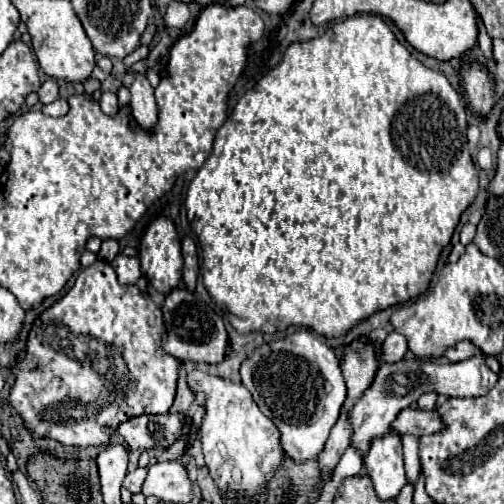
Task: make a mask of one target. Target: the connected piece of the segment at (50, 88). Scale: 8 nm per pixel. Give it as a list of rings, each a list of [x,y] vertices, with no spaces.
[[[45,80],[39,90],[37,90],[37,96],[39,96],[39,104],[49,104],[49,102],[55,102],[59,98],[59,92],[57,92],[57,82],[55,80]]]

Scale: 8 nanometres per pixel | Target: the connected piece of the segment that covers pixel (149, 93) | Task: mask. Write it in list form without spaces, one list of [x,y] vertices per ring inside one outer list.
[[[137,76],[137,82],[133,82],[129,92],[131,92],[131,112],[137,124],[143,130],[151,132],[157,124],[157,102],[149,80],[145,76]]]

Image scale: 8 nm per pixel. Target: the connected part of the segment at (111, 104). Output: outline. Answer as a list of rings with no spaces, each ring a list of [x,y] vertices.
[[[103,92],[101,96],[101,110],[107,114],[107,116],[117,116],[119,114],[119,104],[117,104],[117,96],[113,92]]]

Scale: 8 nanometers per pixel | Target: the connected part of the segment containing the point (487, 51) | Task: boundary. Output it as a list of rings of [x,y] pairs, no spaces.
[[[479,20],[477,24],[479,24],[479,50],[483,52],[483,56],[485,56],[487,60],[493,60],[493,42],[491,42],[489,34],[485,32],[481,20]]]

